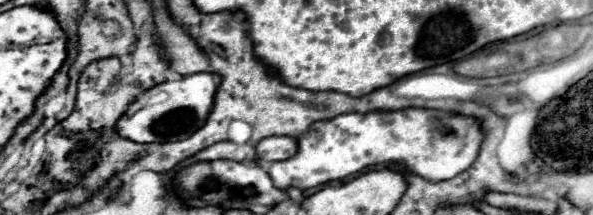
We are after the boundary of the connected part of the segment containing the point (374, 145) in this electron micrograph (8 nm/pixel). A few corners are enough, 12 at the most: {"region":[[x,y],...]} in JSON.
{"region":[[405,108],[313,122],[271,162],[311,190],[397,164],[441,182],[477,160],[477,118]]}

